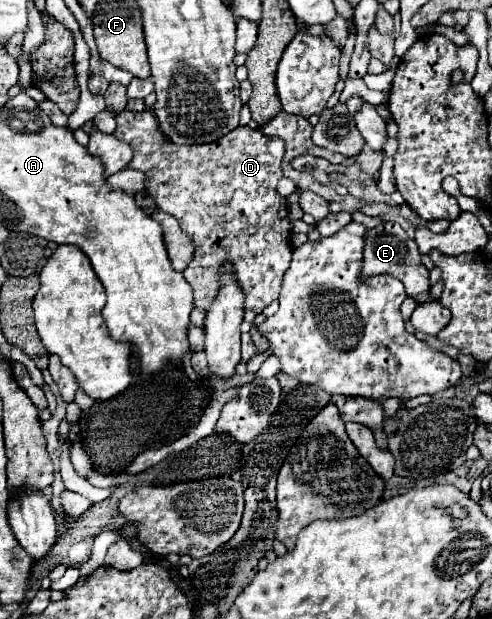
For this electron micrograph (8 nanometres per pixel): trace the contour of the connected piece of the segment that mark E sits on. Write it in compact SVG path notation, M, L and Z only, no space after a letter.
M385 222L385 226L377 226L377 228L369 230L369 234L367 234L361 278L369 278L375 274L391 274L391 276L399 278L407 288L407 296L411 296L419 304L437 300L437 298L431 298L429 270L421 262L421 254L417 250L415 240L397 222Z

